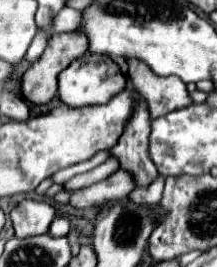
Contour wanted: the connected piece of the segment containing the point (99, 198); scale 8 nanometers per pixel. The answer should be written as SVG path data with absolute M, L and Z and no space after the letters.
M119 168L115 174L111 174L109 178L89 186L89 188L81 188L71 196L71 206L75 208L95 208L95 206L103 206L107 202L113 200L121 200L123 196L127 196L131 190L135 188L135 178L131 172Z

